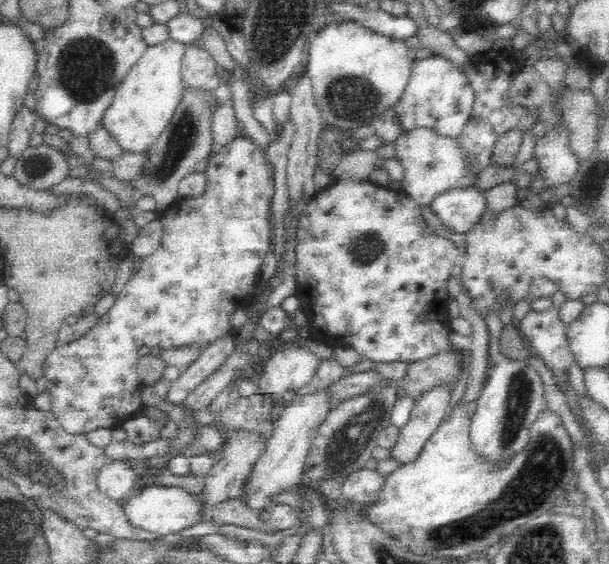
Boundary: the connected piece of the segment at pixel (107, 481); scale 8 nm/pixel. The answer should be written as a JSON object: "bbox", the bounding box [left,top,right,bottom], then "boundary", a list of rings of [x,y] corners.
{"bbox":[96,459,136,501],"boundary":[[[118,459],[106,463],[96,477],[99,491],[113,501],[121,498],[132,488],[136,472],[129,460]]]}

